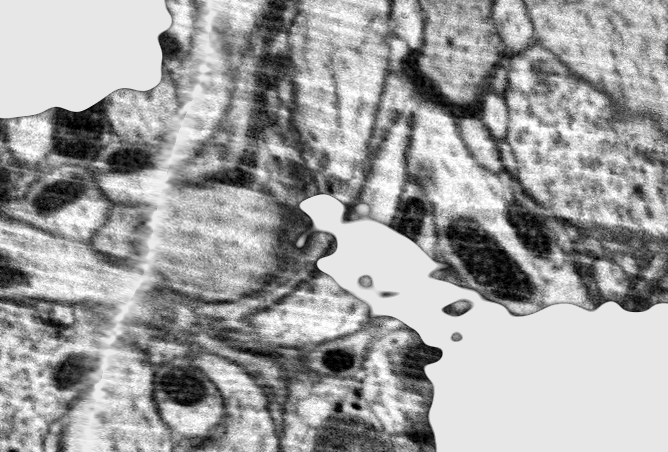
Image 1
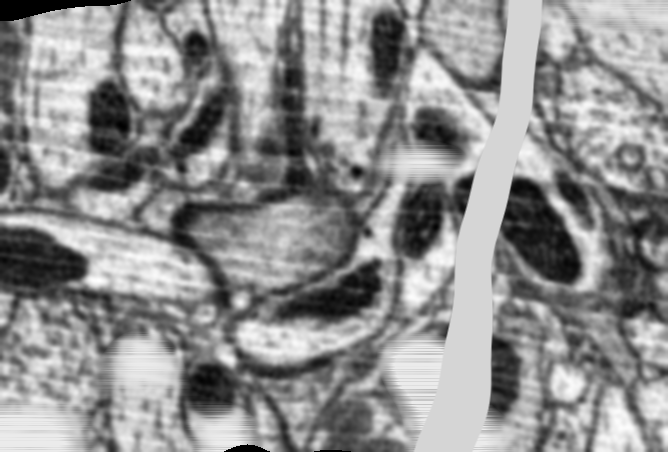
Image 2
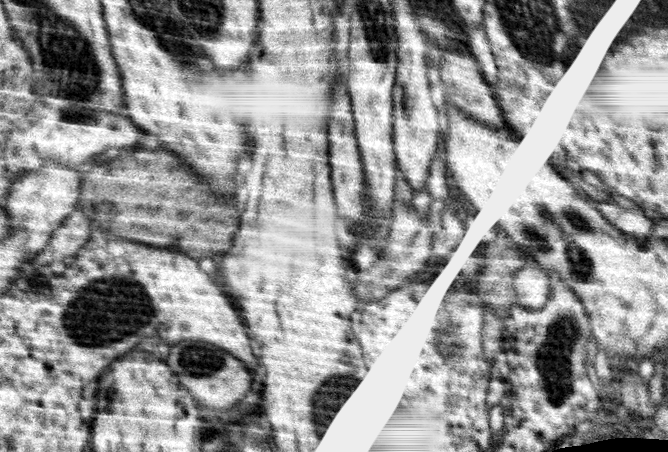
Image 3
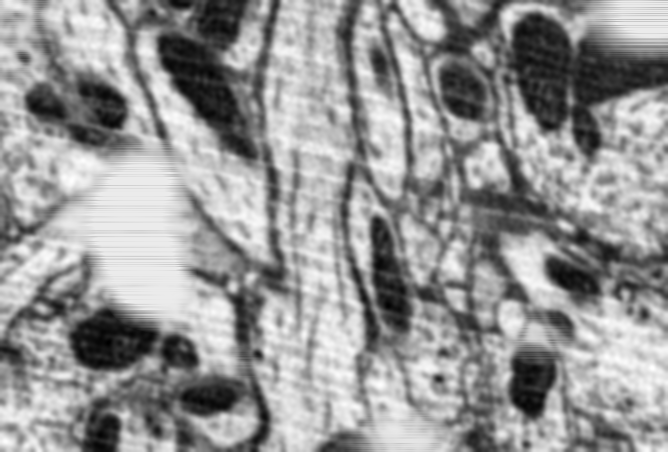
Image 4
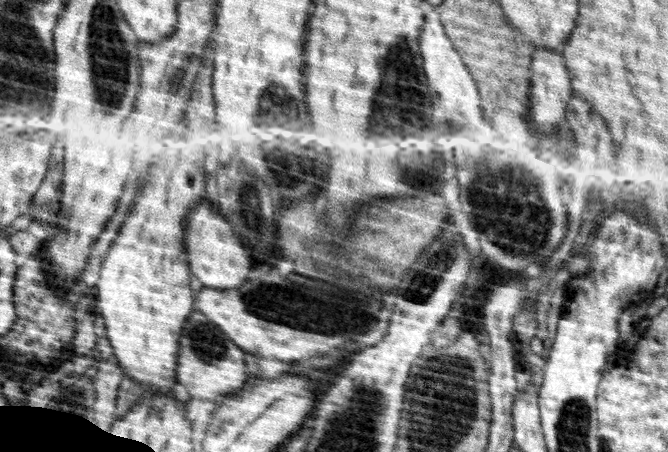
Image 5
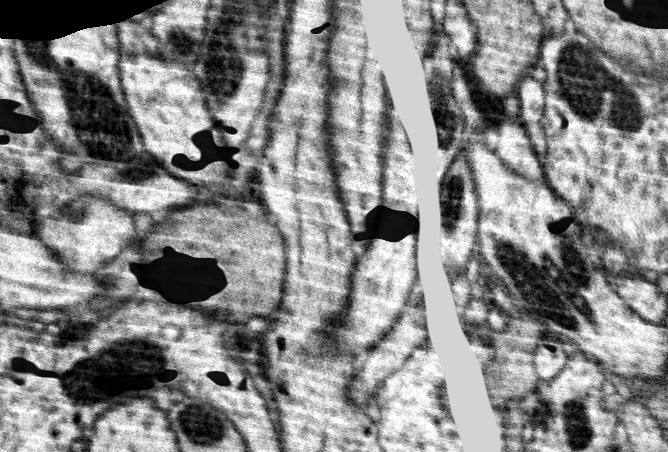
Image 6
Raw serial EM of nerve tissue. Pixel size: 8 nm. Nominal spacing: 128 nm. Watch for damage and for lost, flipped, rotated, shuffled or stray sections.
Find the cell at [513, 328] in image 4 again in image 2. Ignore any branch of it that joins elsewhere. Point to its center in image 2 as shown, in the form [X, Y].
[568, 380]

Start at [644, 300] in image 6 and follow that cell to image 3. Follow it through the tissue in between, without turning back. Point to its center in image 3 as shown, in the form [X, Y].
[632, 223]

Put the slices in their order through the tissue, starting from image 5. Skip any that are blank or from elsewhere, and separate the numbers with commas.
5, 2, 1, 6, 3, 4

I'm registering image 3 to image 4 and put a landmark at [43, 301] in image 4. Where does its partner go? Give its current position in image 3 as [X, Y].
[33, 282]

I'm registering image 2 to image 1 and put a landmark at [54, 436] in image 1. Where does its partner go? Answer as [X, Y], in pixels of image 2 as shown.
[99, 434]

